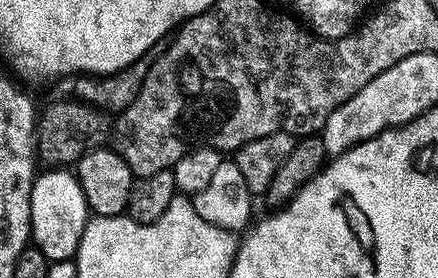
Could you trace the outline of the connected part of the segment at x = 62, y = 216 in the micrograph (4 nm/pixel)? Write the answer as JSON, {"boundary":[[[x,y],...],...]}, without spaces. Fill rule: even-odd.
{"boundary":[[[61,166],[54,167],[36,177],[31,190],[31,222],[29,235],[32,247],[43,250],[50,262],[54,260],[73,260],[77,247],[83,238],[83,230],[89,217],[89,203],[85,200],[83,190],[79,186],[76,175],[72,171],[64,172]]]}

